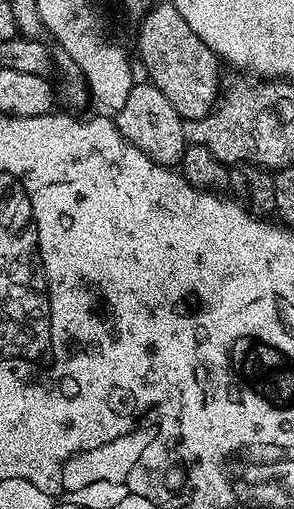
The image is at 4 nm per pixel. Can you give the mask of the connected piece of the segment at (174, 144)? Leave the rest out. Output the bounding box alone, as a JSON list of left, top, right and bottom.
[116,81,188,168]

